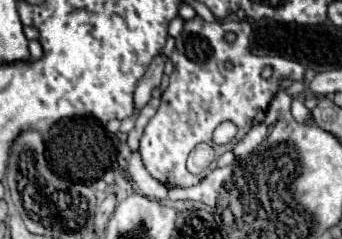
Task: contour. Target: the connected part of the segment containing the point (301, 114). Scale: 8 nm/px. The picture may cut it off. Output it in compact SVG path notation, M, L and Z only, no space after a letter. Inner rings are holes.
M294 100L294 102L292 102L292 116L294 116L296 122L308 122L308 120L312 118L312 110L308 110L308 108L304 106L304 102Z

